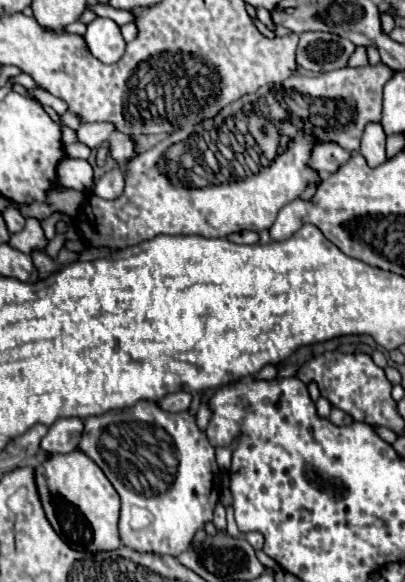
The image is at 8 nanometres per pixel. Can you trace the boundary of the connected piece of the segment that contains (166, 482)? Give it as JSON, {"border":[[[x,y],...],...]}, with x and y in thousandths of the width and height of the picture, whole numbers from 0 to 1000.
{"border":[[[336,691],[321,701],[277,704],[257,715],[222,715],[207,725],[207,742],[193,773],[212,777],[277,828],[301,859],[296,876],[296,928],[341,948],[390,948],[440,955],[464,942],[489,907],[523,893],[523,876],[543,849],[543,818],[528,784],[504,742],[489,739],[484,718],[464,708],[405,708],[380,691]]]}

